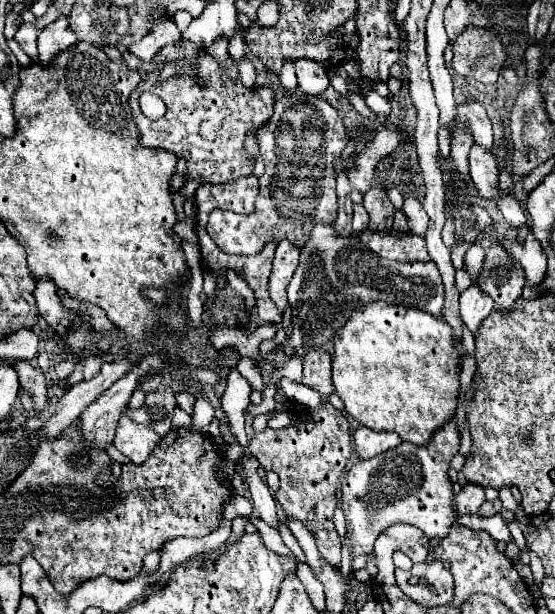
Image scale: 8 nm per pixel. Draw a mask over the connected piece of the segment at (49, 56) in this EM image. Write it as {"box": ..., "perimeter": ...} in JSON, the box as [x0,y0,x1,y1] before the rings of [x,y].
{"box":[37,18,77,66],"perimeter":[[[59,18],[51,22],[37,38],[39,64],[49,66],[59,56],[59,52],[71,48],[75,42],[77,42],[77,36],[75,32],[71,32],[67,18]]]}

